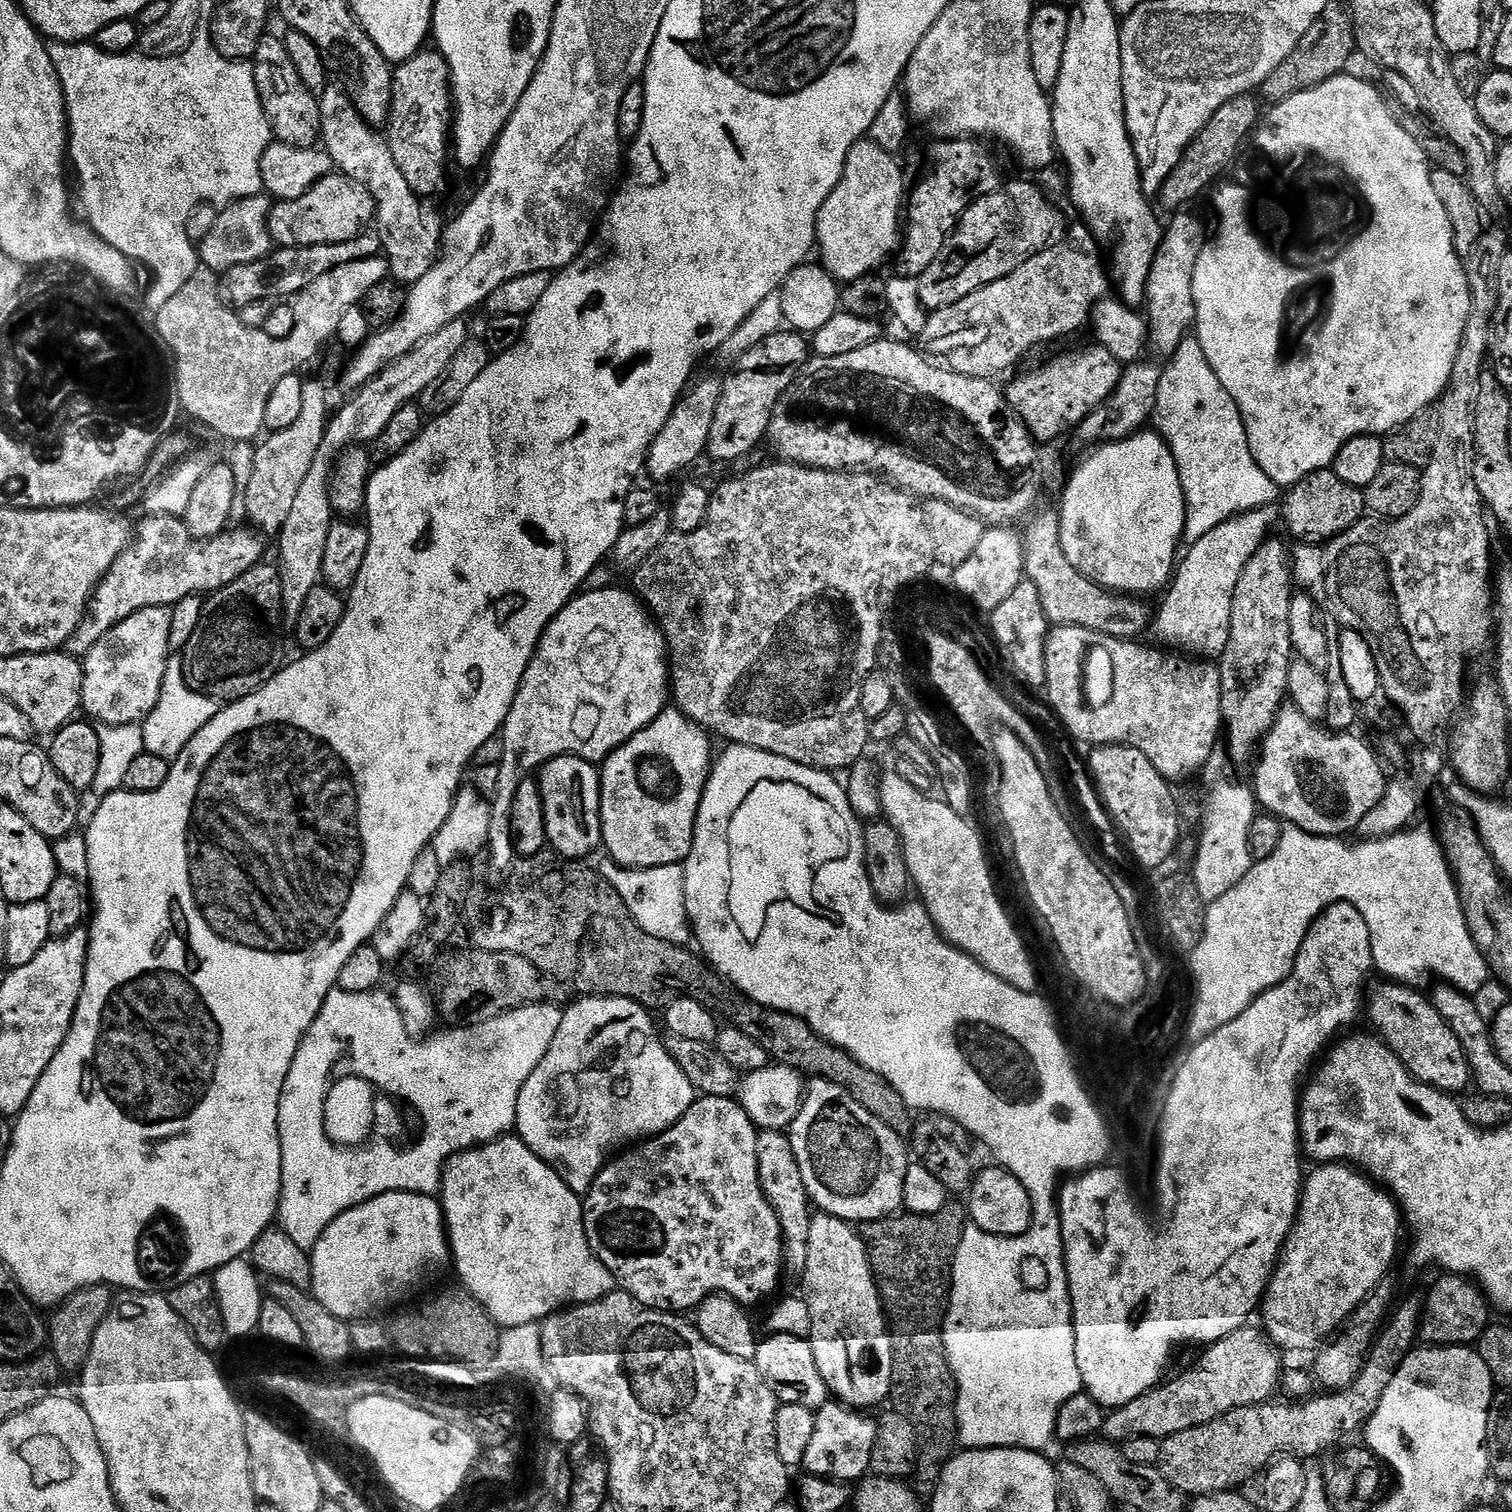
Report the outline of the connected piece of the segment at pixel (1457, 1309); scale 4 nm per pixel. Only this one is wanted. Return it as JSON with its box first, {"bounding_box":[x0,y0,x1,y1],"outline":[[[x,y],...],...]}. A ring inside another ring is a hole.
{"bounding_box":[1422,1274,1490,1346],"outline":[[[1459,1274],[1441,1275],[1441,1280],[1426,1295],[1422,1321],[1422,1340],[1428,1346],[1472,1346],[1490,1326],[1489,1301],[1475,1279]]]}

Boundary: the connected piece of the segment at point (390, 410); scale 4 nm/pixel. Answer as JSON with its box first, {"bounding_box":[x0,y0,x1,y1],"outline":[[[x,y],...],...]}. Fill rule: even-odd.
{"bounding_box":[278,319,469,594],"outline":[[[463,319],[450,322],[438,330],[438,334],[430,334],[418,346],[414,346],[405,356],[398,358],[372,379],[369,384],[355,393],[349,404],[340,408],[340,413],[327,421],[324,440],[318,447],[310,472],[299,487],[294,506],[287,515],[286,522],[278,533],[280,540],[280,560],[278,567],[285,589],[297,588],[300,594],[309,592],[321,583],[322,554],[326,554],[326,538],[330,535],[330,526],[334,523],[334,513],[330,506],[328,480],[332,476],[332,466],[340,453],[353,446],[368,446],[390,426],[390,418],[402,410],[404,404],[411,404],[432,383],[453,366],[453,360],[465,350],[469,343],[468,328]]]}

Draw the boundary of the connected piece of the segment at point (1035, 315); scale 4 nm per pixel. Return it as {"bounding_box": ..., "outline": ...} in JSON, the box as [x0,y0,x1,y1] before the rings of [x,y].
{"bounding_box":[918,222,1110,380],"outline":[[[1077,222],[1062,236],[1029,256],[1012,273],[960,302],[933,311],[918,337],[919,343],[924,343],[923,351],[932,358],[953,356],[955,371],[992,380],[1010,371],[1031,348],[1068,336],[1083,324],[1085,327],[1096,303],[1109,295],[1110,272],[1087,224]]]}

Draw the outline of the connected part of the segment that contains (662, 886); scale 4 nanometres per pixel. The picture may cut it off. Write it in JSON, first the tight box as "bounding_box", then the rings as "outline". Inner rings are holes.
{"bounding_box":[602,862,693,945],"outline":[[[611,862],[605,865],[602,875],[614,886],[622,902],[626,902],[630,914],[646,934],[654,934],[654,938],[662,938],[671,944],[687,945],[693,939],[692,925],[688,923],[686,914],[684,870],[680,864],[661,868],[621,868]]]}

